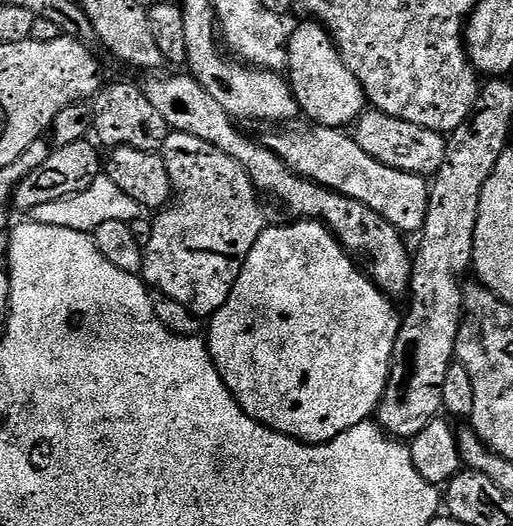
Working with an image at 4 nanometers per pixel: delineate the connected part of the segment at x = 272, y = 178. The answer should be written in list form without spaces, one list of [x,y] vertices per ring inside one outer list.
[[[163,74],[144,75],[147,77],[144,80],[140,79],[138,86],[145,94],[145,98],[149,98],[152,106],[165,117],[168,129],[173,132],[193,134],[197,138],[209,142],[217,150],[229,154],[229,158],[238,162],[245,170],[245,174],[249,174],[255,187],[255,193],[259,195],[259,203],[263,206],[263,215],[272,225],[293,224],[297,220],[322,221],[326,224],[327,229],[339,239],[339,243],[358,261],[363,271],[371,277],[371,281],[379,289],[392,298],[408,295],[413,284],[413,252],[412,249],[407,249],[407,244],[403,241],[406,240],[404,233],[400,232],[398,228],[394,228],[385,218],[381,218],[381,214],[377,214],[377,210],[371,210],[369,206],[365,206],[365,202],[359,202],[345,194],[334,192],[299,176],[273,150],[264,146],[258,139],[254,140],[253,137],[246,136],[238,128],[240,125],[237,123],[236,117],[230,116],[225,110],[225,106],[221,106],[221,102],[217,102],[217,98],[213,98],[213,94],[209,94],[209,90],[205,90],[205,86],[201,86],[201,82],[197,82],[194,76],[190,74],[184,74],[184,76],[159,75]]]

